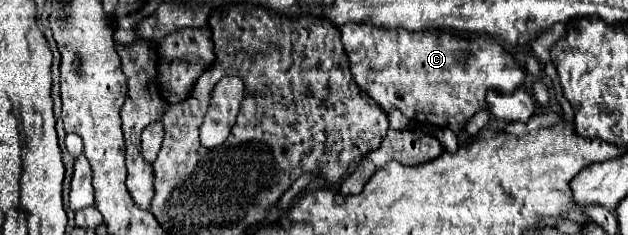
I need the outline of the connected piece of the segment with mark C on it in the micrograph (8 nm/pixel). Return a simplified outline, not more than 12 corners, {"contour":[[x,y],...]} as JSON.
{"contour":[[343,24],[385,110],[461,132],[525,72],[491,38]]}

